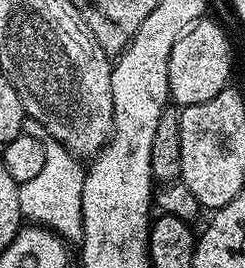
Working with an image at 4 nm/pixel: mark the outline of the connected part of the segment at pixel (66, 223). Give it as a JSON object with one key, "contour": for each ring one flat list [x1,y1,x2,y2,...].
{"contour":[[51,140,44,142,46,164,34,180,19,183,20,212,29,223,53,230,65,242,76,244,83,239,82,224,82,184,86,173,81,159,73,156,61,142]]}

